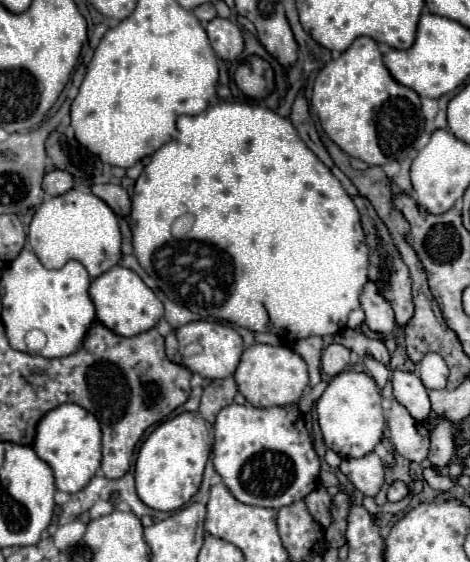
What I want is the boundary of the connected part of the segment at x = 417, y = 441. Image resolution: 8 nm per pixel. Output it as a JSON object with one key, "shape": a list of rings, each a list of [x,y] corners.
{"shape":[[[392,400],[388,412],[388,432],[394,450],[410,462],[422,462],[428,456],[430,432],[418,424],[410,412],[396,400]]]}

